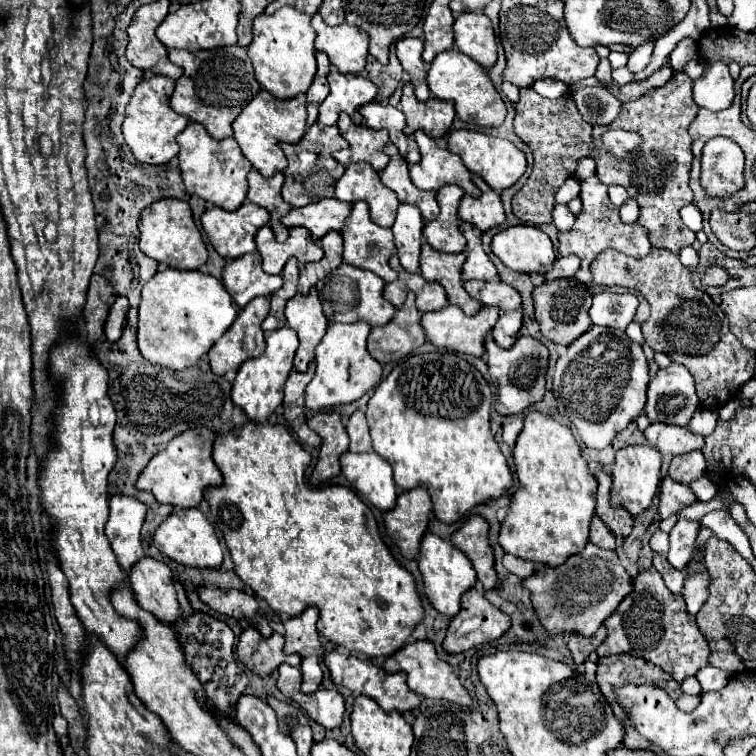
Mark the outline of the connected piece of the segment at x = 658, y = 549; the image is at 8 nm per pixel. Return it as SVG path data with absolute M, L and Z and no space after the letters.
M657 529L657 531L655 531L655 535L651 537L649 545L651 545L651 549L653 549L655 553L665 553L665 551L669 549L669 539L667 539L667 533L663 533L661 529Z

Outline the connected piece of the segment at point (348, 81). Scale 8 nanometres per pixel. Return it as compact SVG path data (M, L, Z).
M335 69L329 73L329 85L331 93L319 107L317 125L319 127L335 125L341 111L345 111L353 123L361 123L363 117L359 113L359 107L375 99L377 87L359 75L339 73Z

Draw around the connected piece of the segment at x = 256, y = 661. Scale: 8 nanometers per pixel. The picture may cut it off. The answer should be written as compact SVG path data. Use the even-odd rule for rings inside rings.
M247 627L237 643L237 655L245 667L253 673L265 677L271 675L281 663L299 667L301 657L297 653L283 653L283 635L273 633L271 637L261 637L261 633L253 627Z

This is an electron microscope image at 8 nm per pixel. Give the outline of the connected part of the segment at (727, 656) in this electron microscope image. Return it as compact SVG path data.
M711 653L709 665L719 667L719 669L725 669L729 673L745 671L745 665L739 661L739 657L737 655L731 655L731 653Z

